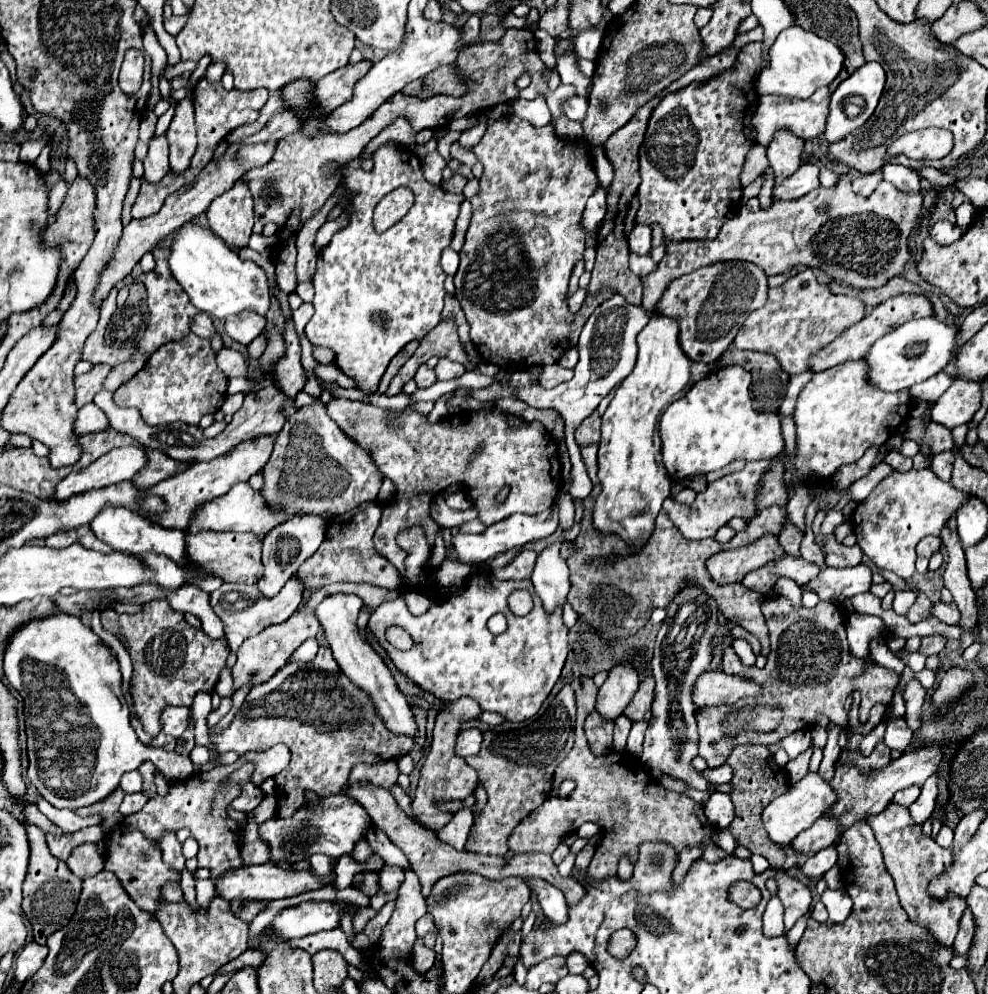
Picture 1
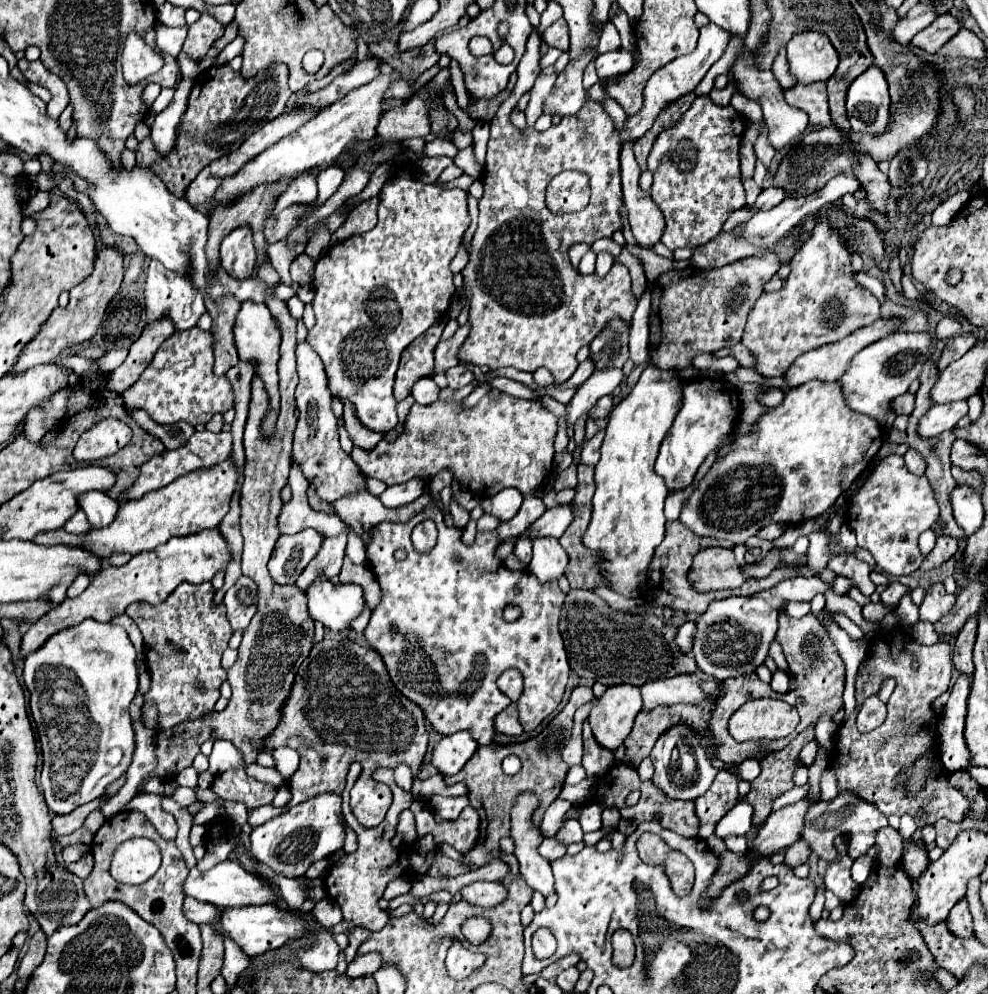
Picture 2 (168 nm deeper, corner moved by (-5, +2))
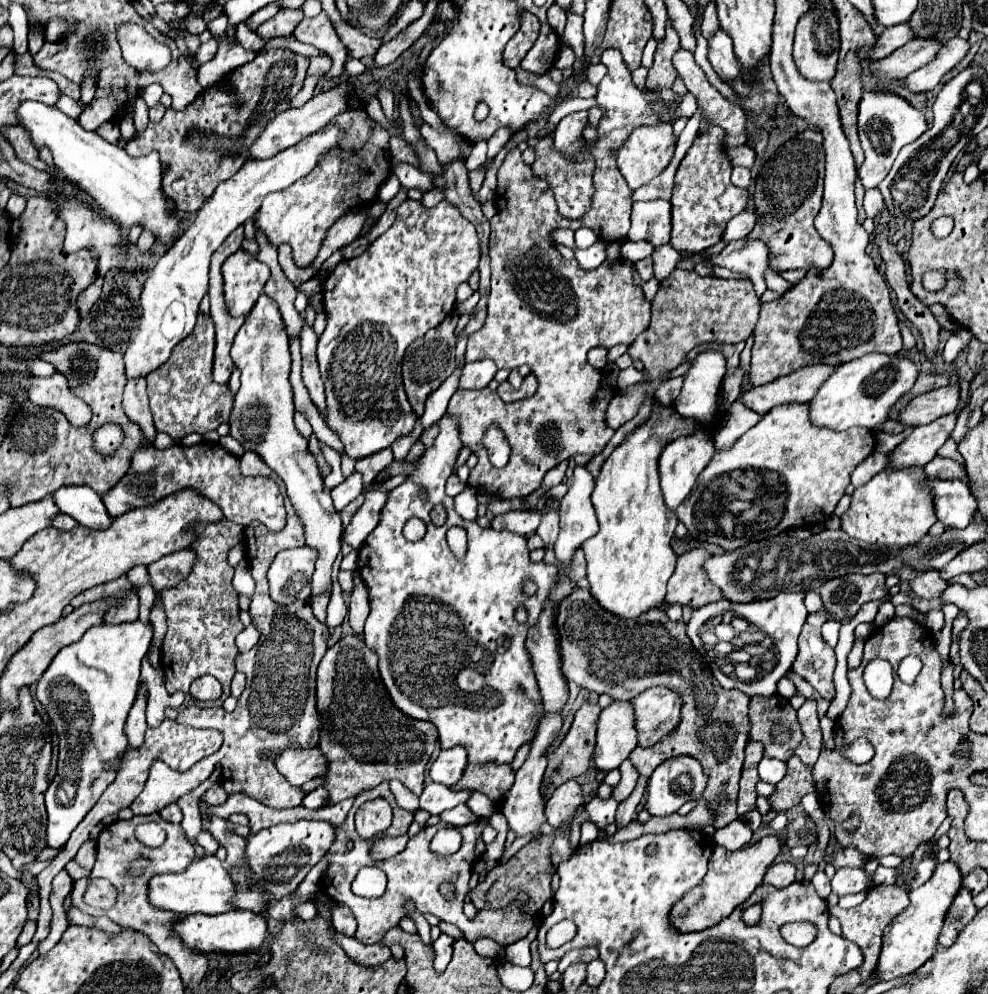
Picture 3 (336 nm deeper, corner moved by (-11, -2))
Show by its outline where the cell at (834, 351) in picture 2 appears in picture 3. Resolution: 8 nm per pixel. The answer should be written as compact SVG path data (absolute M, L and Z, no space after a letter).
M831 365L803 367L791 375L775 379L769 385L751 387L741 395L741 403L759 415L765 415L773 407L785 403L807 403L833 371L835 367Z

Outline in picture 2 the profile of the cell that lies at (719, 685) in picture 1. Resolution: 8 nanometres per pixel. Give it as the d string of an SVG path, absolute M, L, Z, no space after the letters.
M677 675L669 679L657 679L641 687L643 709L649 711L657 705L675 705L675 703L701 703L707 695L701 689L701 677L695 675Z

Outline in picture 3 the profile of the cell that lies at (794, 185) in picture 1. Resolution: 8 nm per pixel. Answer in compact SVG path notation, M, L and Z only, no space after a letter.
M743 211L743 213L735 215L723 231L723 241L729 243L729 241L735 241L735 239L743 239L753 229L755 221L757 221L755 211Z

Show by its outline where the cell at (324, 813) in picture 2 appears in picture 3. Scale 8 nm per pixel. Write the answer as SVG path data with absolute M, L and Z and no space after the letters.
M299 821L299 823L281 823L269 829L261 829L247 839L247 869L251 877L245 877L241 867L229 867L229 875L235 883L235 897L231 905L235 909L247 909L261 915L261 909L269 909L269 903L283 899L293 893L297 885L305 879L309 869L321 861L335 839L333 825L327 821Z

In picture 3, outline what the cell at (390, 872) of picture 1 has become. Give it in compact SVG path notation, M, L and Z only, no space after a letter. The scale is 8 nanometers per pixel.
M409 911L411 915L411 919L415 921L415 925L417 925L417 931L419 931L419 937L421 937L421 941L425 943L425 945L431 945L433 941L431 941L431 925L427 923L427 919L421 915L421 913L417 913L417 911Z

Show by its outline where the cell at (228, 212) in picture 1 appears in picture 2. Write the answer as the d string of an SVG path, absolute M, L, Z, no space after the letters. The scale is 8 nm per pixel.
M235 227L229 235L221 241L221 261L223 267L235 277L249 277L255 267L255 245L253 245L253 231L251 227Z

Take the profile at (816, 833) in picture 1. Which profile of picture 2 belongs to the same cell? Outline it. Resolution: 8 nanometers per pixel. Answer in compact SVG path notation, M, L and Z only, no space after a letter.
M799 839L799 841L793 843L791 847L787 847L787 853L785 853L785 865L793 869L793 867L805 863L805 861L809 859L809 853L811 853L811 847L807 845L807 839Z

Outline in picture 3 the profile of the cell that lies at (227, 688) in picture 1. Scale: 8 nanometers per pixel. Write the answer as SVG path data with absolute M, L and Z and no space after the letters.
M247 625L239 635L237 635L237 647L239 647L239 651L243 653L243 651L249 651L257 641L259 641L259 637L261 637L261 633L253 627L253 625Z

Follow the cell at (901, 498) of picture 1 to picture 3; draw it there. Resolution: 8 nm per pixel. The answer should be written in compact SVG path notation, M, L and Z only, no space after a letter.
M907 467L901 471L881 471L867 485L857 487L851 495L851 505L841 517L841 529L867 543L879 545L899 545L915 543L927 535L929 527L937 521L933 511L933 497L929 491L927 475L921 467Z

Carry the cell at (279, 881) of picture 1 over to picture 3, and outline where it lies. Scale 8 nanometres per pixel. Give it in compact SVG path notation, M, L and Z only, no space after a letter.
M205 855L201 859L195 859L185 871L181 873L165 873L165 875L153 875L149 879L149 903L153 907L161 907L161 911L171 911L177 915L191 915L191 913L203 913L203 915L217 915L231 911L229 907L231 899L235 895L235 885L227 873L225 867L221 867L221 861L215 855Z

